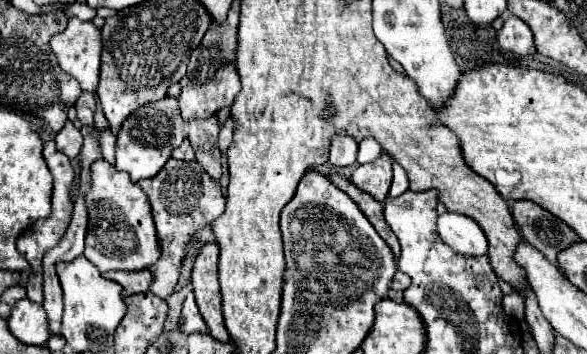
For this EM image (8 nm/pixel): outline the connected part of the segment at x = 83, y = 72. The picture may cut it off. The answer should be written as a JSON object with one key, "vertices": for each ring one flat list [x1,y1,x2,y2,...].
{"vertices":[[76,16,68,20,64,32,50,38,50,46,58,58,60,68,76,78,82,90,94,92,100,70,100,30,92,22,82,22]]}

